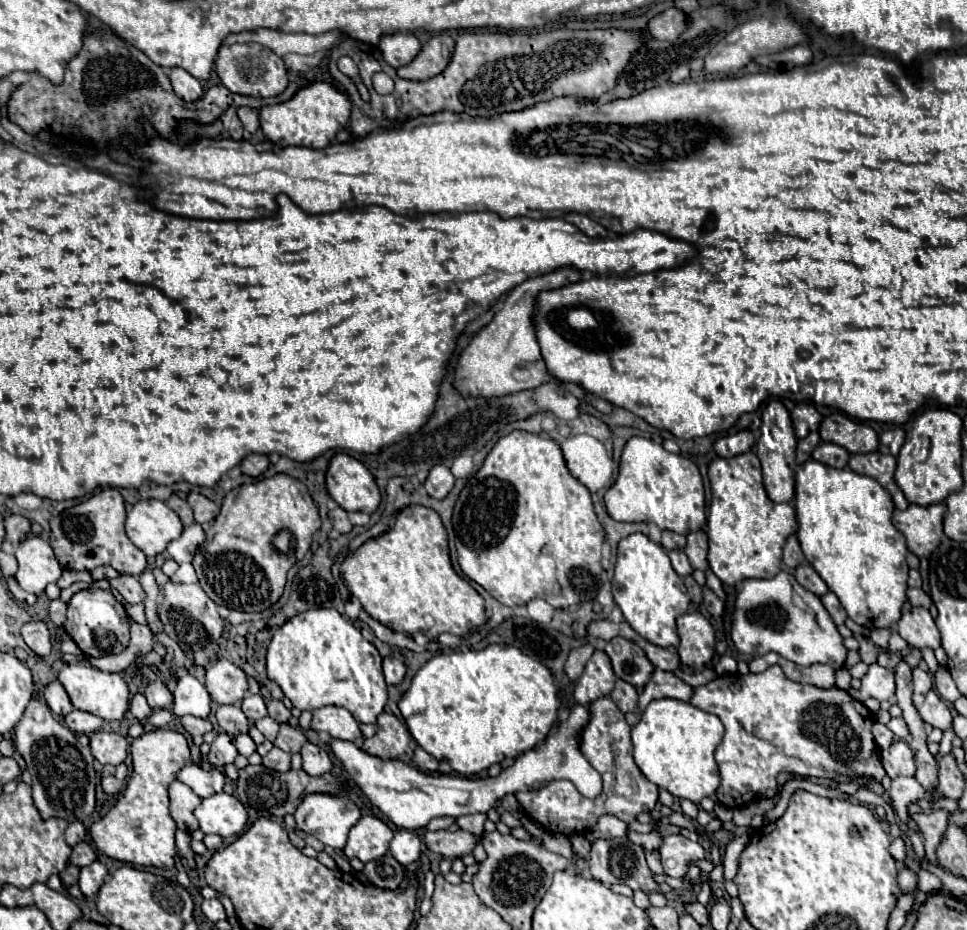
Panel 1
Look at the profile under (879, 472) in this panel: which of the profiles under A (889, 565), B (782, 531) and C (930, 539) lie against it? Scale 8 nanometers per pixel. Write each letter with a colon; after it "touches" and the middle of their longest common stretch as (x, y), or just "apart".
A: touches (877, 482)
B: apart
C: touches (902, 509)

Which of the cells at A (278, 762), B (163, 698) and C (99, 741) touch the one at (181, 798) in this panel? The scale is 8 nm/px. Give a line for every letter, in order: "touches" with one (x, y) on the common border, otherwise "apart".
A: apart
B: apart
C: apart

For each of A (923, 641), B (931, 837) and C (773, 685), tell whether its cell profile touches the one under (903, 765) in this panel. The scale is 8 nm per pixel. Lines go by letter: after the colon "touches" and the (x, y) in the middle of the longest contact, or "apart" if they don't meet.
A: apart
B: apart
C: touches (881, 762)

